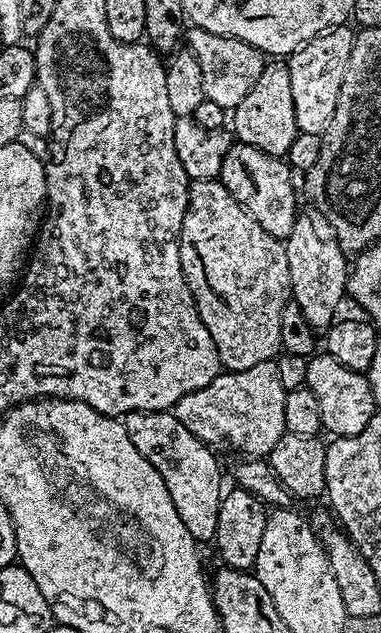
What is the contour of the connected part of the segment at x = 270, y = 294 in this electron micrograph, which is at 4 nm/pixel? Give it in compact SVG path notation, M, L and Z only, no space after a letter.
M195 180L189 184L189 201L185 206L185 217L181 223L182 253L187 254L201 267L205 275L205 284L225 303L225 308L241 324L209 324L209 333L217 347L222 369L238 372L251 366L259 366L259 362L273 360L281 348L279 338L279 318L283 314L283 306L290 299L289 267L284 243L276 240L239 202L216 180Z

